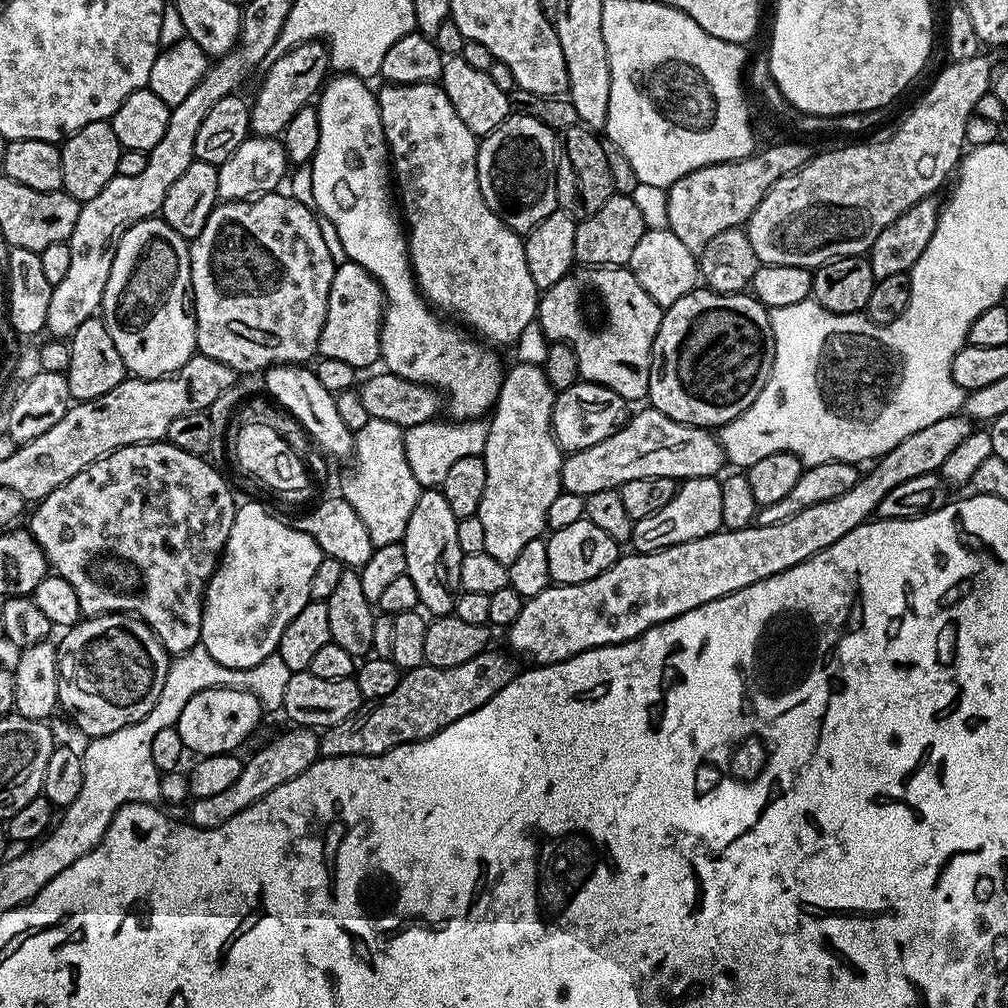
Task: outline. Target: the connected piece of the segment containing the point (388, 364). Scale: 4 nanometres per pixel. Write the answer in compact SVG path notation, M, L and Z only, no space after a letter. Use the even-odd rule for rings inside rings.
M336 78L336 79L340 79L340 80L329 79L327 81L327 83L325 83L323 85L322 91L319 93L319 96L318 96L318 101L320 100L320 104L318 103L318 126L320 127L320 137L318 138L318 150L315 152L315 154L312 155L312 158L310 161L310 167L311 167L312 174L313 174L314 202L316 204L314 208L315 208L315 211L317 213L319 213L320 216L325 216L326 218L328 218L330 220L330 222L332 222L334 224L334 229L336 229L336 231L338 232L338 237L341 239L342 246L345 247L345 254L347 256L347 259L349 261L351 261L351 263L353 263L353 264L357 264L358 266L364 267L364 269L366 269L366 271L371 276L373 276L373 278L375 278L377 282L380 283L380 288L384 292L384 303L385 303L385 305L384 305L384 321L382 322L382 326L380 327L380 350L381 350L380 360L382 361L383 367L385 369L390 370L394 374L398 374L399 376L407 376L407 378L410 382L418 382L419 384L426 385L428 388L438 389L438 391L442 397L443 407L446 409L446 412L447 412L447 408L448 408L448 412L450 414L448 416L451 417L451 419L453 421L458 422L458 421L461 421L462 419L478 420L478 419L487 417L489 415L489 413L491 413L493 411L493 409L495 409L496 400L498 397L500 397L500 392L499 392L500 388L504 384L504 373L506 371L506 368L505 368L505 365L502 366L499 364L500 356L498 353L496 353L499 351L497 351L497 349L495 347L489 346L487 343L481 342L479 339L474 338L473 333L468 330L465 331L465 329L463 327L461 327L461 325L459 323L456 323L456 322L449 323L449 321L447 319L441 318L439 315L437 315L437 313L435 311L433 311L433 309L431 307L429 307L430 305L429 305L428 301L425 300L424 297L420 295L420 290L419 290L419 288L416 287L416 277L413 276L411 273L412 263L410 263L410 261L408 261L408 241L407 241L407 239L402 238L405 235L406 228L405 228L405 225L402 223L401 213L398 211L397 205L394 203L394 200L393 200L394 205L392 205L391 198L388 197L386 193L384 193L384 191L386 191L388 188L388 184L389 184L390 180L389 180L389 177L388 177L388 180L386 177L384 177L384 168L385 168L385 172L386 172L386 145L384 142L384 131L382 130L382 122L378 119L378 109L376 106L377 93L375 91L368 93L369 85L367 83L365 83L365 81L363 81L359 78Z

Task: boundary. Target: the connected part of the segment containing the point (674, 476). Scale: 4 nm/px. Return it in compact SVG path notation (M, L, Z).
M645 406L622 426L622 430L610 434L606 442L567 453L560 475L560 487L565 492L585 497L598 490L619 490L626 482L634 482L634 478L668 476L671 480L683 482L716 476L719 468L725 467L725 464L720 441L709 429L674 422L658 409Z

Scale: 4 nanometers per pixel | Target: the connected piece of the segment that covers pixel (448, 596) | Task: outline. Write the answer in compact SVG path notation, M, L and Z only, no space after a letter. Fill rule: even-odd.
M421 491L414 514L410 514L410 522L406 522L402 543L406 554L406 574L410 582L414 582L414 590L418 590L423 611L433 617L449 615L455 609L461 591L460 567L465 554L458 546L458 520L446 503L443 491Z

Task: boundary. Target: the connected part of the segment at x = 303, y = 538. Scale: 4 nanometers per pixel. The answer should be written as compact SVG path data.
M241 503L236 510L234 526L230 526L230 538L226 538L224 553L216 571L204 590L204 613L200 627L200 643L222 666L249 668L258 666L279 649L282 630L290 626L294 614L302 610L310 599L310 578L318 570L318 562L324 560L318 542L291 523L271 516L260 504Z

